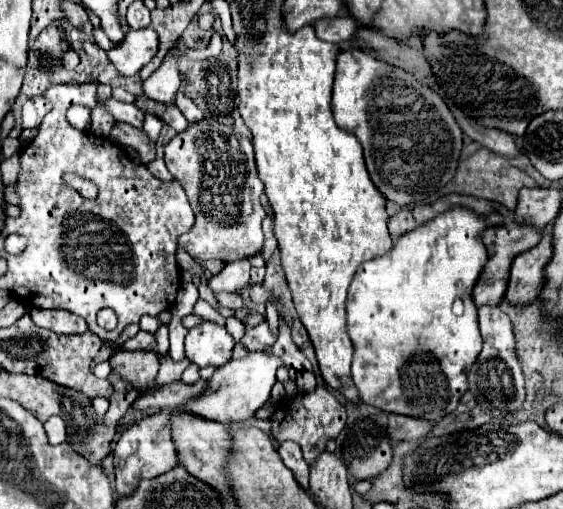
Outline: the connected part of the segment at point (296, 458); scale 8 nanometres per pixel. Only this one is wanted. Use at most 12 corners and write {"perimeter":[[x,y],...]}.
{"perimeter":[[280,442],[282,462],[308,490],[308,462],[296,442]]}

